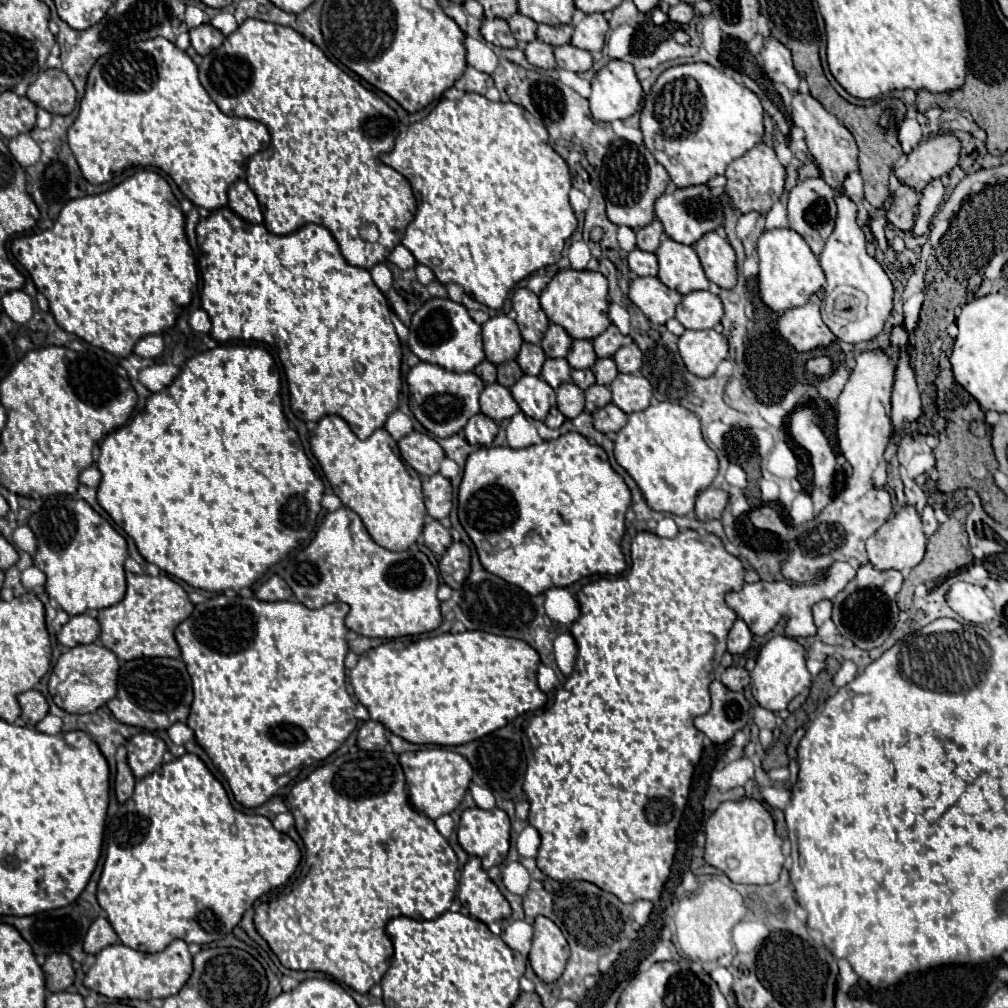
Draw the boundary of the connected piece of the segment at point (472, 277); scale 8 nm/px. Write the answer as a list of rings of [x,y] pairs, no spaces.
[[[465,94],[461,100],[447,100],[443,98],[435,110],[423,118],[421,122],[411,124],[405,132],[401,132],[395,140],[395,148],[387,154],[379,156],[387,166],[395,168],[399,174],[403,174],[411,188],[413,194],[417,198],[417,214],[413,218],[413,222],[407,226],[407,232],[401,240],[401,244],[405,248],[409,248],[409,252],[415,256],[417,264],[423,264],[427,268],[433,270],[433,274],[437,276],[437,280],[441,284],[449,284],[455,282],[459,286],[463,286],[465,294],[469,294],[471,298],[475,298],[477,302],[499,310],[509,294],[509,290],[523,278],[527,278],[529,274],[547,268],[555,262],[559,262],[561,258],[561,250],[567,242],[567,238],[575,232],[577,228],[577,218],[575,212],[569,204],[569,190],[571,190],[571,174],[567,168],[567,162],[551,148],[549,144],[549,134],[545,124],[541,124],[541,120],[537,120],[533,114],[529,114],[523,106],[513,104],[513,102],[491,102],[481,94]]]

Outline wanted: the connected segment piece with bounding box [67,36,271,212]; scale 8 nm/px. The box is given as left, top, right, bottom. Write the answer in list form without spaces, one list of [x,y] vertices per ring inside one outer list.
[[[149,38],[127,44],[117,52],[101,56],[87,76],[85,96],[79,114],[67,130],[69,148],[91,184],[103,184],[111,174],[125,168],[159,168],[167,172],[179,190],[209,212],[227,206],[227,190],[233,182],[245,178],[249,158],[271,144],[269,130],[249,118],[223,114],[197,78],[197,66],[189,54],[165,38]]]

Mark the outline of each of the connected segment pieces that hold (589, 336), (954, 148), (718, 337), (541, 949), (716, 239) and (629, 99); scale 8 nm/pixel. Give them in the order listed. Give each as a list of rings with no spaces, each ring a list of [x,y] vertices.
[[[561,270],[557,272],[547,288],[541,292],[541,308],[553,324],[567,330],[571,338],[593,340],[611,326],[609,320],[609,300],[607,300],[607,280],[601,272],[591,270]]]
[[[937,134],[915,146],[895,174],[899,182],[921,192],[933,178],[949,174],[961,154],[961,142],[955,134]]]
[[[709,328],[709,330],[685,330],[683,336],[679,338],[679,352],[681,352],[683,362],[685,362],[687,370],[699,378],[713,376],[717,366],[721,364],[721,360],[727,358],[727,350],[729,350],[727,338],[713,328]]]
[[[545,916],[535,918],[535,936],[529,962],[543,982],[555,982],[569,960],[569,944],[555,922]]]
[[[709,232],[693,248],[711,282],[721,288],[733,288],[737,284],[735,250],[725,238],[721,238],[717,232]]]
[[[611,60],[591,80],[591,114],[595,120],[613,122],[629,118],[643,98],[643,88],[629,62]]]

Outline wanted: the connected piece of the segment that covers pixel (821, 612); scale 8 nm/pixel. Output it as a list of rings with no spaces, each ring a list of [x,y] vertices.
[[[819,600],[817,604],[813,604],[813,620],[815,620],[815,626],[823,626],[825,620],[831,618],[831,600]]]

